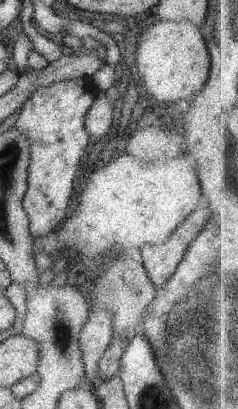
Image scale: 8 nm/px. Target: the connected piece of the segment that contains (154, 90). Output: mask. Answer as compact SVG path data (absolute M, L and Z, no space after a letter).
M189 21L153 22L137 35L133 65L137 66L136 77L143 80L147 92L157 101L177 102L193 96L207 80L210 58L200 27Z

